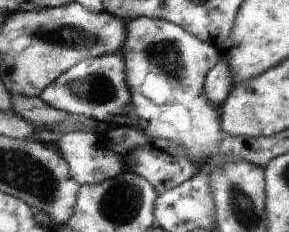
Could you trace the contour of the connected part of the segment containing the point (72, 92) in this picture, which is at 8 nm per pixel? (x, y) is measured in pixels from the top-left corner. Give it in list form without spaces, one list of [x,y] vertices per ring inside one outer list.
[[[121,53],[98,54],[73,65],[68,72],[58,76],[39,97],[46,105],[67,114],[96,120],[109,127],[138,128],[140,118],[133,104],[132,91],[128,86],[128,65]]]

